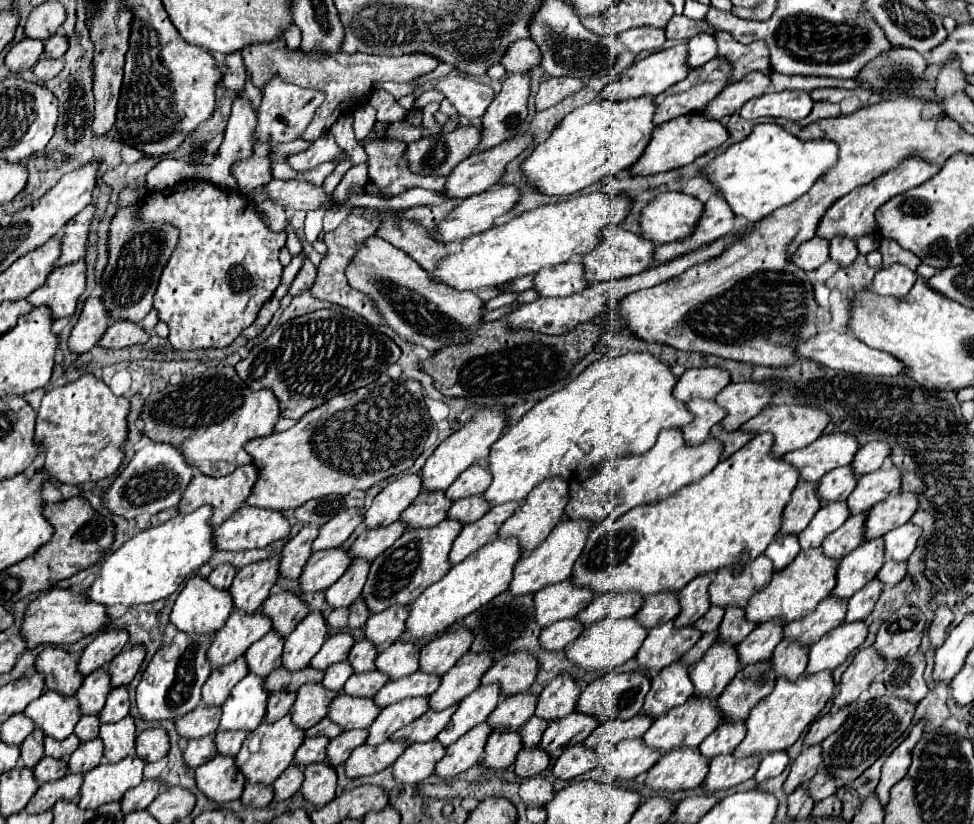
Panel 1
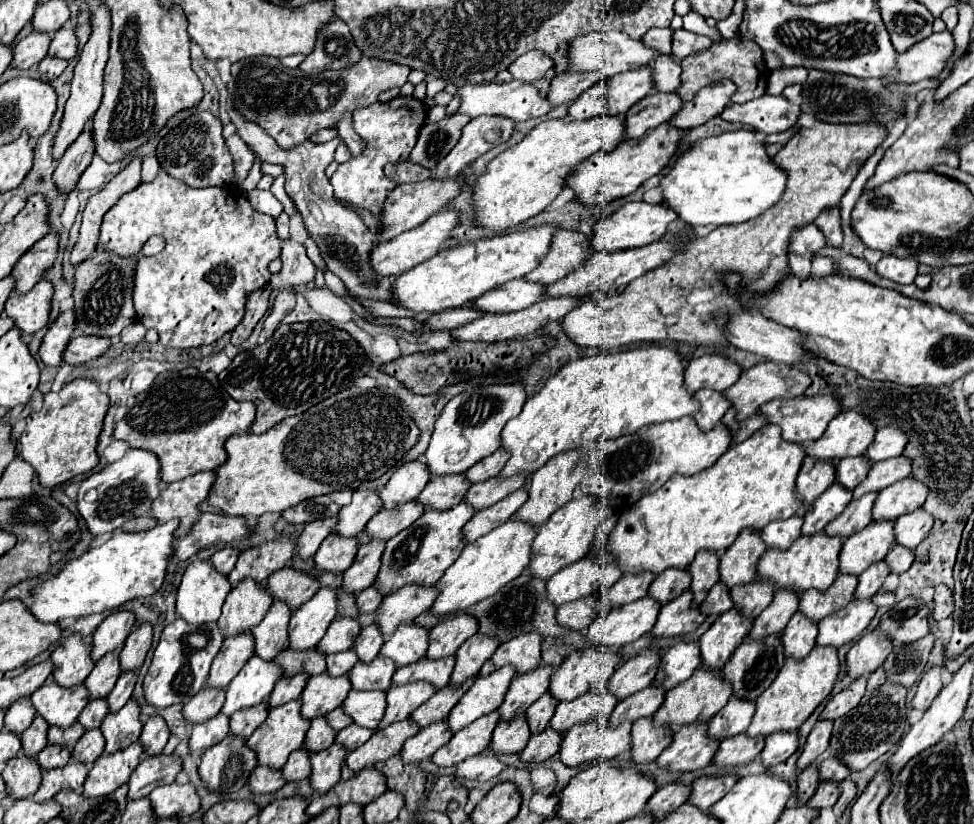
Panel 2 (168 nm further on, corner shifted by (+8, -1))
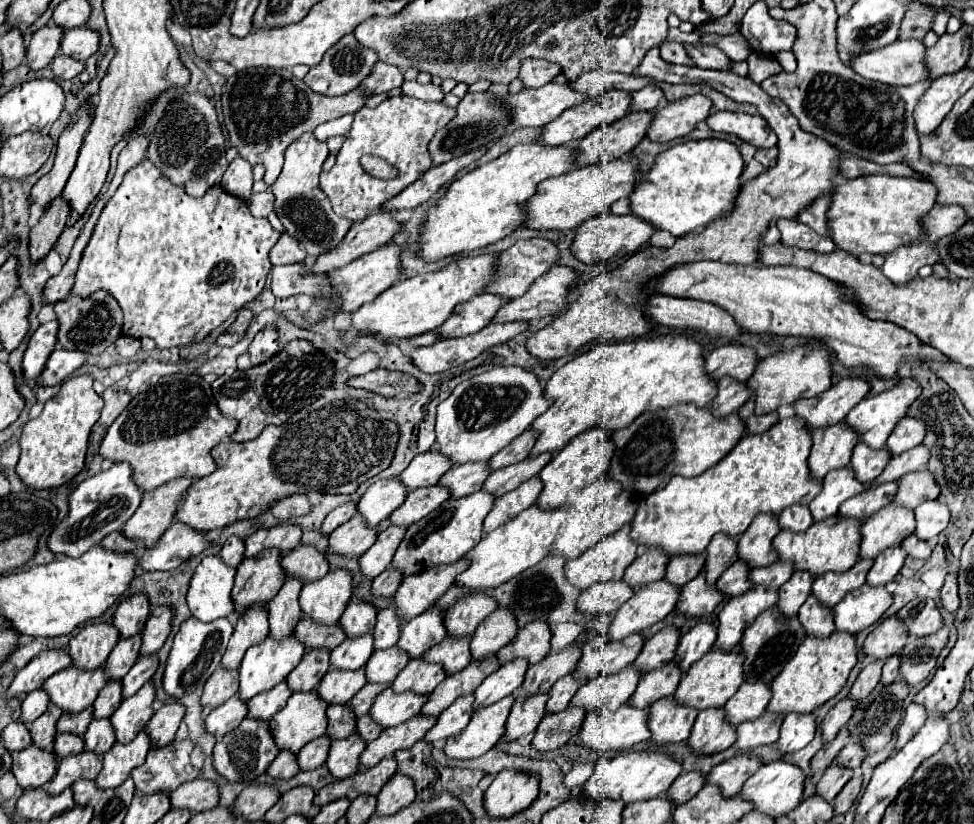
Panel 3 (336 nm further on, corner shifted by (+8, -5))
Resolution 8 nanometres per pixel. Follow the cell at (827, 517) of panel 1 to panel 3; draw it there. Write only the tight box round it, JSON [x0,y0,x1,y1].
[809,468,865,522]

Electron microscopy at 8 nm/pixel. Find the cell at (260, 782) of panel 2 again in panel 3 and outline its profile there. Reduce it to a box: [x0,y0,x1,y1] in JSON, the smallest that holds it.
[267,750,299,780]

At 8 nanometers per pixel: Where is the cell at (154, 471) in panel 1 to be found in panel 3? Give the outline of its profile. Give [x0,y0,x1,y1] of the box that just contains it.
[49,462,143,558]

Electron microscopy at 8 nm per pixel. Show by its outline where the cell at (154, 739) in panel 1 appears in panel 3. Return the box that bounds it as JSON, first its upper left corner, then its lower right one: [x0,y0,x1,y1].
[147,702,185,748]

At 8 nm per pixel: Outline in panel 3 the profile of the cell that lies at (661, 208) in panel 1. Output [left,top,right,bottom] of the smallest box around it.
[571,214,657,264]

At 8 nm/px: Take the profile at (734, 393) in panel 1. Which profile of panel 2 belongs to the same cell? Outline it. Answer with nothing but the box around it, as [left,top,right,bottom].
[725,362,811,420]

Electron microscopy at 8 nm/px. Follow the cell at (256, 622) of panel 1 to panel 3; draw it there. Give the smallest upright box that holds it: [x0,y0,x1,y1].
[231,550,285,614]

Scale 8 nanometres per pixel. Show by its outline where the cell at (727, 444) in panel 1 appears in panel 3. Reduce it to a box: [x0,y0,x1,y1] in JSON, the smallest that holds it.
[737,400,779,434]

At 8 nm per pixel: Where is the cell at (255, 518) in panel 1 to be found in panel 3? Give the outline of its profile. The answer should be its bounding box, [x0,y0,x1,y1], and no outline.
[139,522,211,570]

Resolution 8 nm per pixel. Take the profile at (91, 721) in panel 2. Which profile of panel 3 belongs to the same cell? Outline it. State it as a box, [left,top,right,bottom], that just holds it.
[93,682,121,718]

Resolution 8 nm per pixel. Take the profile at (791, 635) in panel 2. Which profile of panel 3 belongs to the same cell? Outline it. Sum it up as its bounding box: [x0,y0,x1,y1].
[799,596,833,638]

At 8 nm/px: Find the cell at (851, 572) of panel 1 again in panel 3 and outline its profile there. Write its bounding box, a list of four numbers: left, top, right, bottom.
[859,506,913,560]

